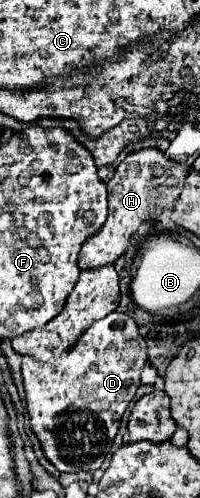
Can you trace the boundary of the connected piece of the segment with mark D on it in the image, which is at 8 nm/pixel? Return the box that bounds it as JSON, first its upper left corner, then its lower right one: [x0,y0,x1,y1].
[22,312,148,472]

